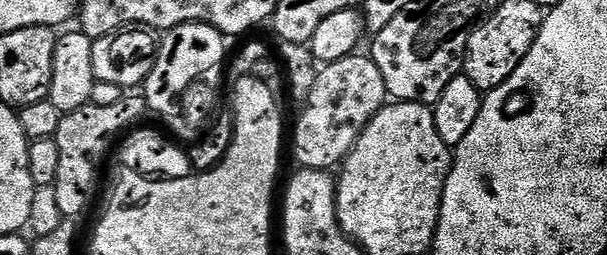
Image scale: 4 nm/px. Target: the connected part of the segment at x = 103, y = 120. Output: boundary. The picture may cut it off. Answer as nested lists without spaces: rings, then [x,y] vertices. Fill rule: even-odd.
[[[125,94],[112,106],[99,106],[90,102],[79,110],[71,110],[62,115],[55,137],[59,146],[59,178],[53,184],[55,202],[62,217],[78,218],[77,216],[83,215],[88,210],[89,203],[97,192],[97,175],[101,172],[101,163],[104,162],[113,139],[115,144],[118,137],[126,130],[132,129],[136,125],[133,123],[141,115],[146,115],[146,112],[144,95]]]

